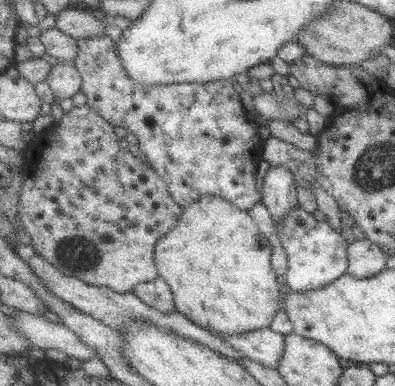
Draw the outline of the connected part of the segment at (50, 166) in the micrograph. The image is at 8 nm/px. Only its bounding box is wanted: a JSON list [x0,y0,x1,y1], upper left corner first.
[19,105,185,293]

